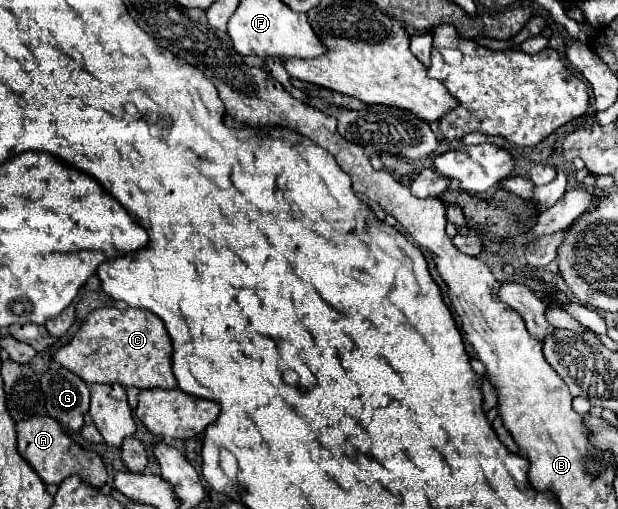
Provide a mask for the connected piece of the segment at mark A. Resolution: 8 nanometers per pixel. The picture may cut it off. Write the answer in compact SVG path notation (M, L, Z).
M31 416L27 420L21 420L17 424L17 442L19 442L19 454L35 468L35 472L41 476L45 484L61 484L67 476L79 474L91 486L101 488L109 478L101 456L97 452L89 452L79 444L75 444L63 430L63 426L51 416Z

